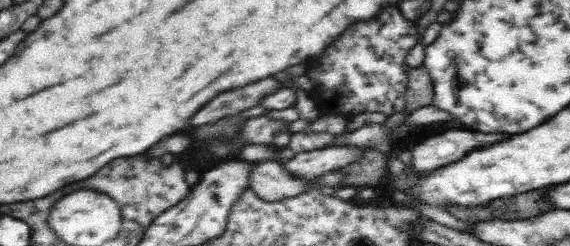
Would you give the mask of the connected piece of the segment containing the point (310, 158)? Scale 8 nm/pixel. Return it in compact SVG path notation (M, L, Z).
M334 145L322 150L296 153L294 158L282 165L288 172L304 180L316 180L318 176L328 171L358 162L370 149L372 149L371 146Z

